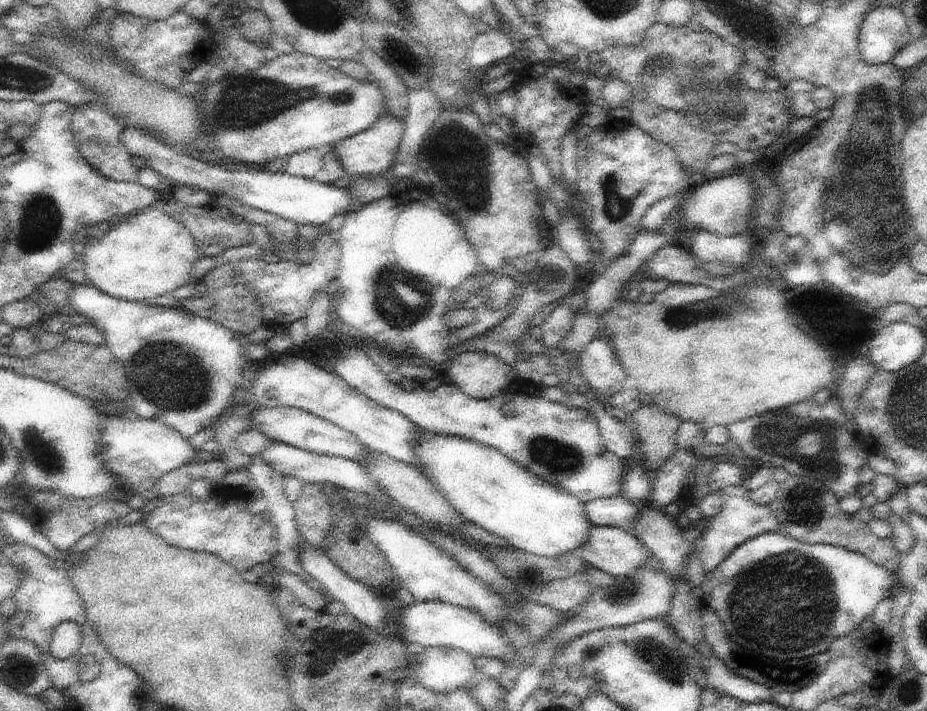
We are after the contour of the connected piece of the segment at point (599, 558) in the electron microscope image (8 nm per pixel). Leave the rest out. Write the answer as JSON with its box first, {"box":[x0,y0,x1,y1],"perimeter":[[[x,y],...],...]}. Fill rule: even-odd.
{"box":[575,527,652,577],"perimeter":[[[590,527],[589,539],[575,552],[587,564],[613,577],[632,576],[652,555],[636,535],[620,527]]]}

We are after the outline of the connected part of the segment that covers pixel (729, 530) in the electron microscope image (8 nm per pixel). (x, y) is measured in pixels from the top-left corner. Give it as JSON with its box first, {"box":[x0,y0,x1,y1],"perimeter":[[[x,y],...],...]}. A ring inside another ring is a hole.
{"box":[698,486,783,573],"perimeter":[[[732,486],[719,489],[724,493],[725,501],[722,510],[713,518],[710,518],[709,529],[703,533],[704,545],[698,549],[699,557],[704,570],[709,573],[726,560],[739,546],[747,540],[756,538],[764,533],[780,533],[783,530],[782,523],[774,514],[769,504],[761,505],[751,499],[752,491],[747,486]]]}

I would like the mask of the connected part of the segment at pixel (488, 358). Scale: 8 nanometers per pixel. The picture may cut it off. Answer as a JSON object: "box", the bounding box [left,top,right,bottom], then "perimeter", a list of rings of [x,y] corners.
{"box":[448,351,519,399],"perimeter":[[[466,351],[451,356],[448,374],[462,392],[477,399],[503,393],[519,379],[518,371],[497,356],[482,351]]]}

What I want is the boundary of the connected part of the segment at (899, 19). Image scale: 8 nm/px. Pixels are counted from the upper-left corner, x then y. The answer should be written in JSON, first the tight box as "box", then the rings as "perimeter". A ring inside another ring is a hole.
{"box":[859,6,910,65],"perimeter":[[[879,6],[862,23],[859,47],[866,62],[881,65],[890,63],[910,38],[910,27],[901,7]]]}

